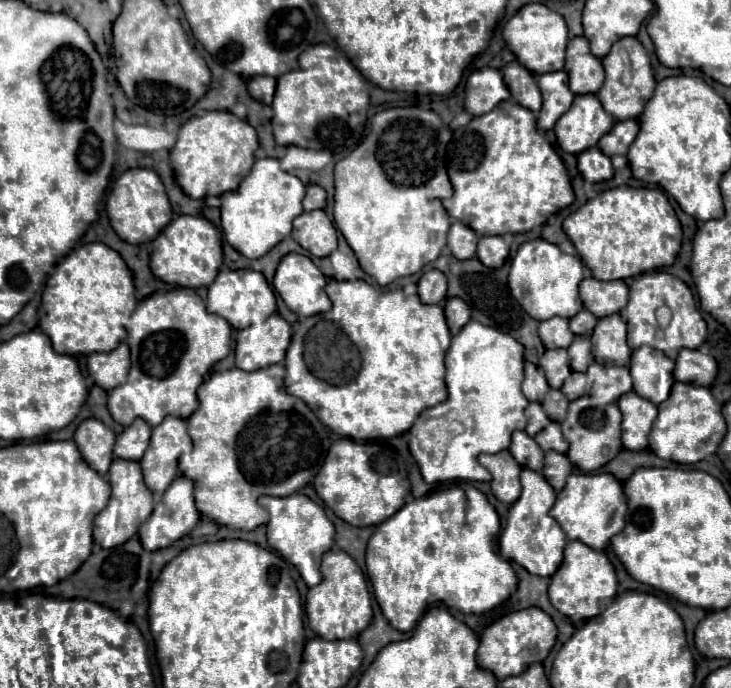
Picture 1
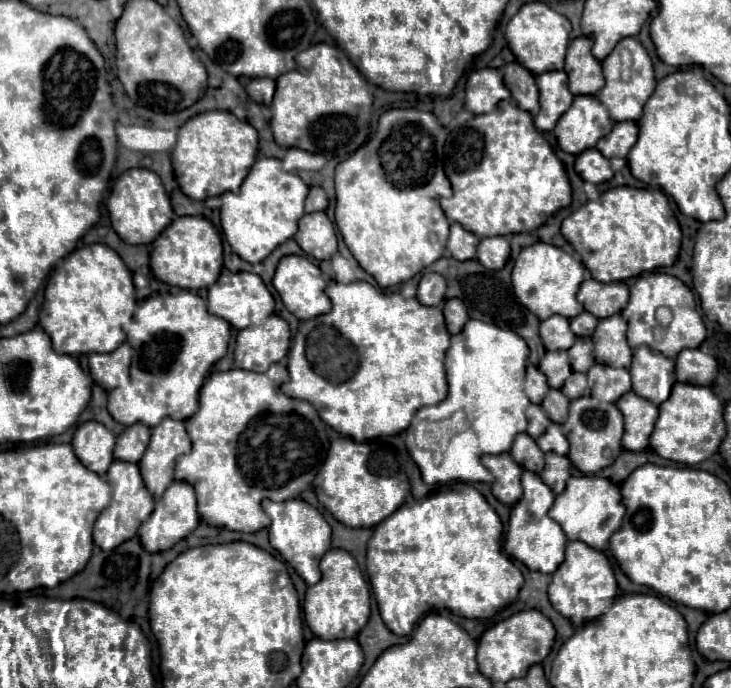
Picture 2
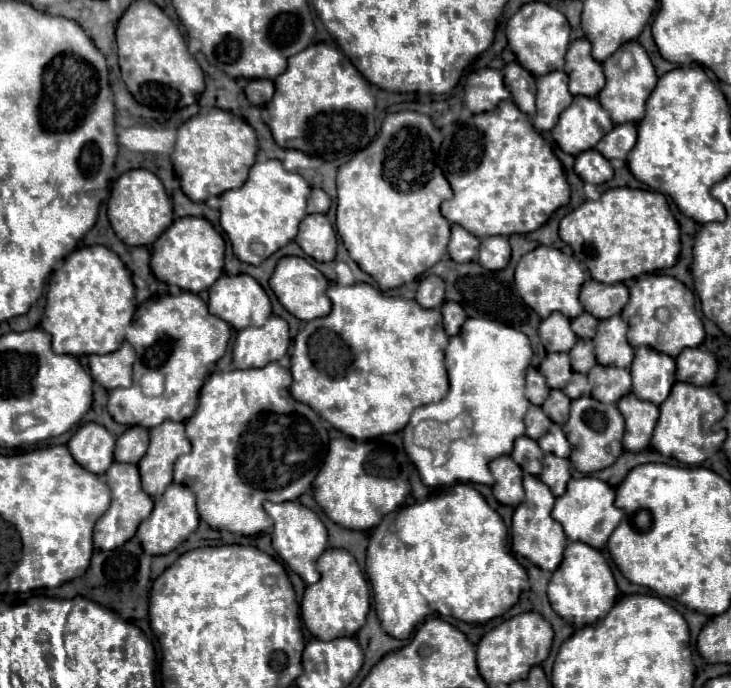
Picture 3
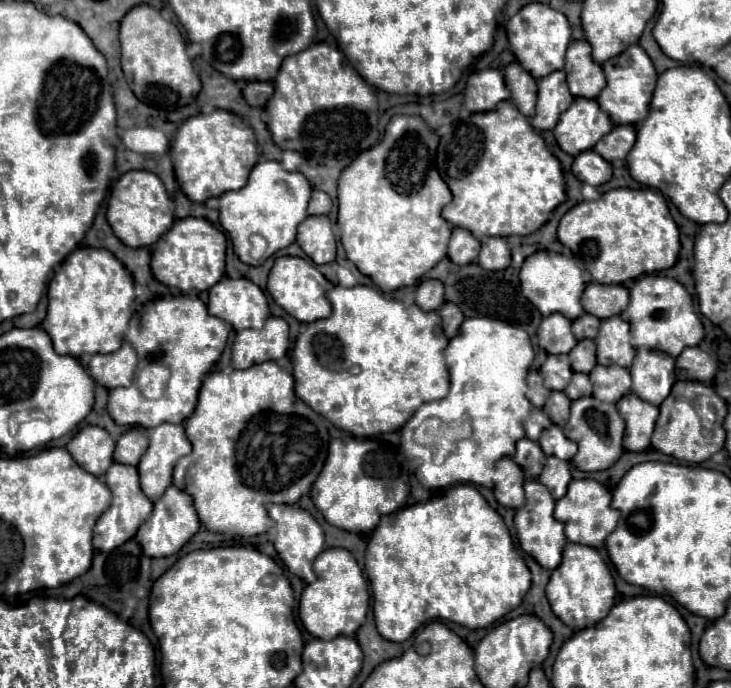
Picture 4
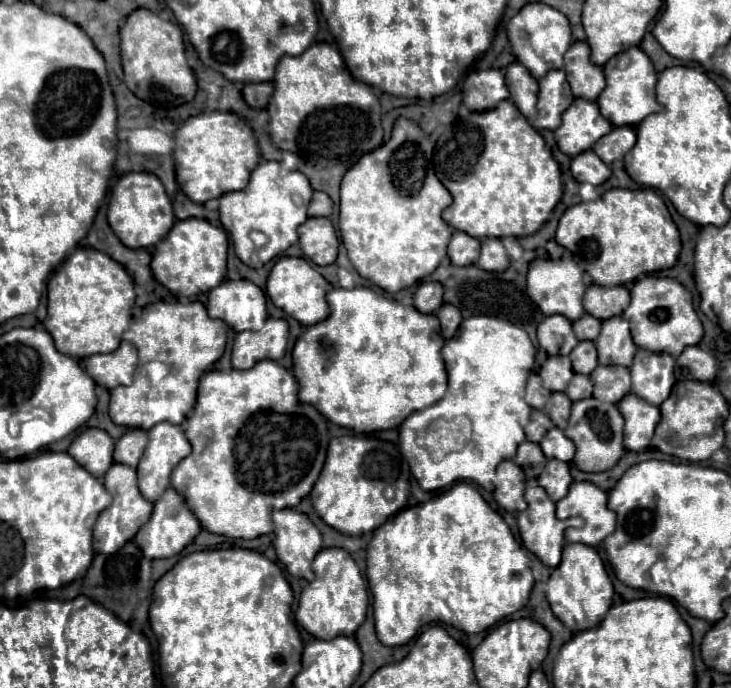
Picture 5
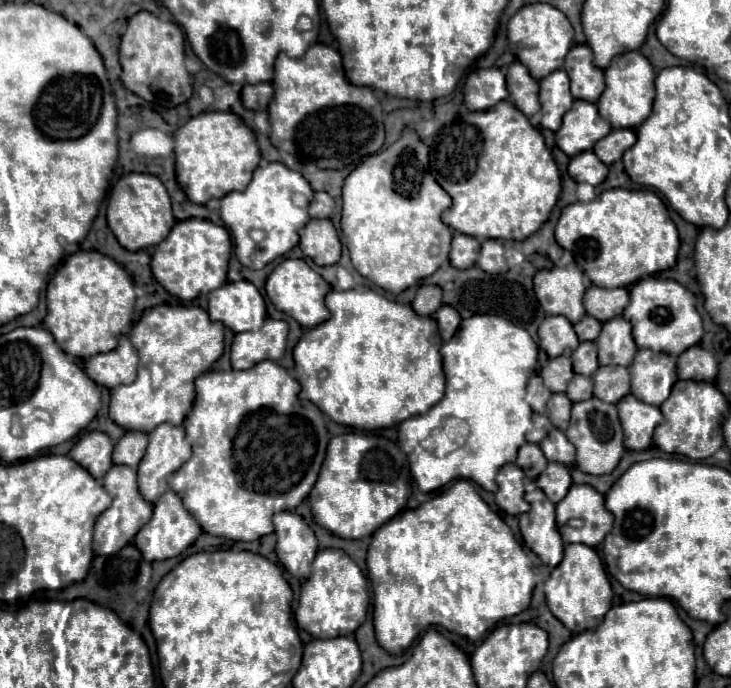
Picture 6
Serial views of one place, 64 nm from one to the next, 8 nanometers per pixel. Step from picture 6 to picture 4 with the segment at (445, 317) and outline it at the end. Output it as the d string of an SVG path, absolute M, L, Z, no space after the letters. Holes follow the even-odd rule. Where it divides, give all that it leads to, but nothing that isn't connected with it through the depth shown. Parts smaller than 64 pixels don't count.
M446 302L442 308L440 308L440 316L442 316L442 328L444 328L444 334L448 338L454 338L458 328L460 328L460 322L464 322L464 314L460 312L460 308L454 304L454 302Z

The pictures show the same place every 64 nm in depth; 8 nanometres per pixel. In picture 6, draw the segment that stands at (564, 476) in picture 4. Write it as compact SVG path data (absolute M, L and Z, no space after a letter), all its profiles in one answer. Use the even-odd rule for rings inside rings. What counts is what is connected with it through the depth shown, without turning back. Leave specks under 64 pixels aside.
M548 462L544 474L540 474L540 478L536 478L536 484L556 504L568 494L568 488L572 486L570 470L568 470L568 466L560 464L560 462Z

